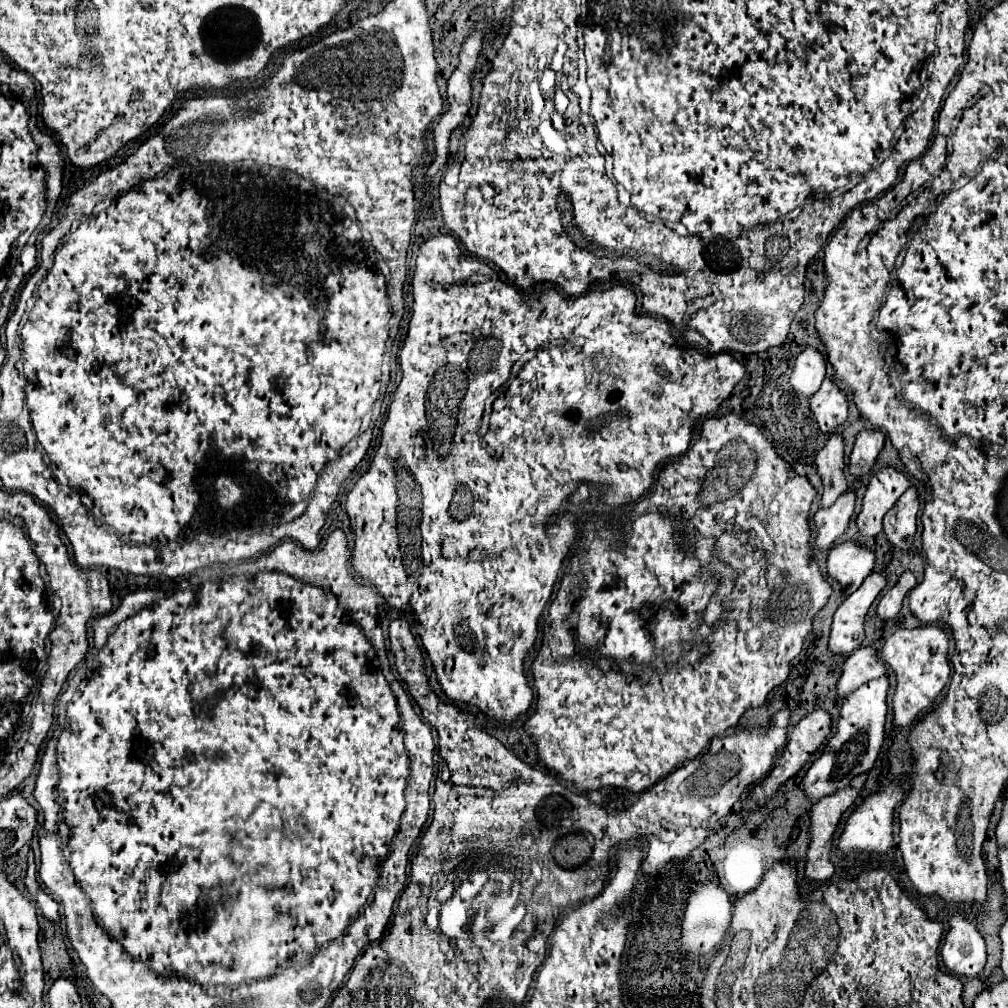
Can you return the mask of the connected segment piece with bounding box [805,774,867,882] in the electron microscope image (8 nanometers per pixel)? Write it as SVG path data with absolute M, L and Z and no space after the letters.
M865 774L853 778L845 788L841 788L841 792L835 792L833 796L829 796L829 800L819 800L813 808L811 808L811 826L809 826L809 848L807 848L807 856L805 856L805 880L807 882L823 882L827 878L833 876L835 866L829 860L829 852L831 852L831 838L837 830L839 818L843 816L843 812L847 812L853 802L857 800L863 784L865 784Z

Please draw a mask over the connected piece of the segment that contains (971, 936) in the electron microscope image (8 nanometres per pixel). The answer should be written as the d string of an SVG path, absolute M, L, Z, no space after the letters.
M955 914L943 938L941 958L949 972L965 978L977 978L985 968L985 940L977 928L963 916Z

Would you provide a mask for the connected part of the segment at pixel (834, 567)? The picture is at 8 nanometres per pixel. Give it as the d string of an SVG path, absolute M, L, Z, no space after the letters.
M843 542L831 548L827 556L827 576L843 588L849 596L861 586L865 576L873 570L875 552L857 546L857 542Z

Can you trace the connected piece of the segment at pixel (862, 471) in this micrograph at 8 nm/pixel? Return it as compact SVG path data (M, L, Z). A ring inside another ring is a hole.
M863 430L859 432L855 446L851 450L849 456L849 474L859 478L859 476L867 476L871 472L871 468L875 466L877 454L881 452L885 444L885 434L881 430Z

